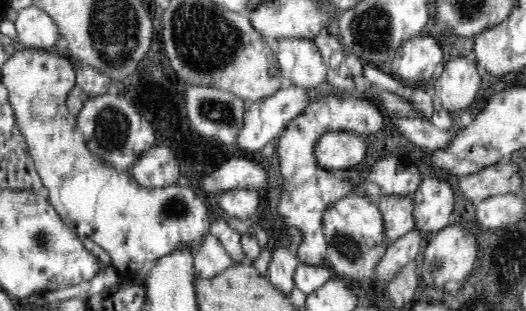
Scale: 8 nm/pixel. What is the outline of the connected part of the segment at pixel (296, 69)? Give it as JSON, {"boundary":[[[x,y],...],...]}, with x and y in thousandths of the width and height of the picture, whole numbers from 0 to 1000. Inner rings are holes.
{"boundary":[[[529,125],[521,180],[544,270],[584,286],[622,257],[624,215],[595,125]]]}

